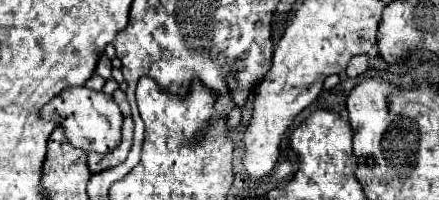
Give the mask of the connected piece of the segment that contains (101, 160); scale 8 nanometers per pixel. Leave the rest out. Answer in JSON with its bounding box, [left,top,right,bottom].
[89,134,133,172]

